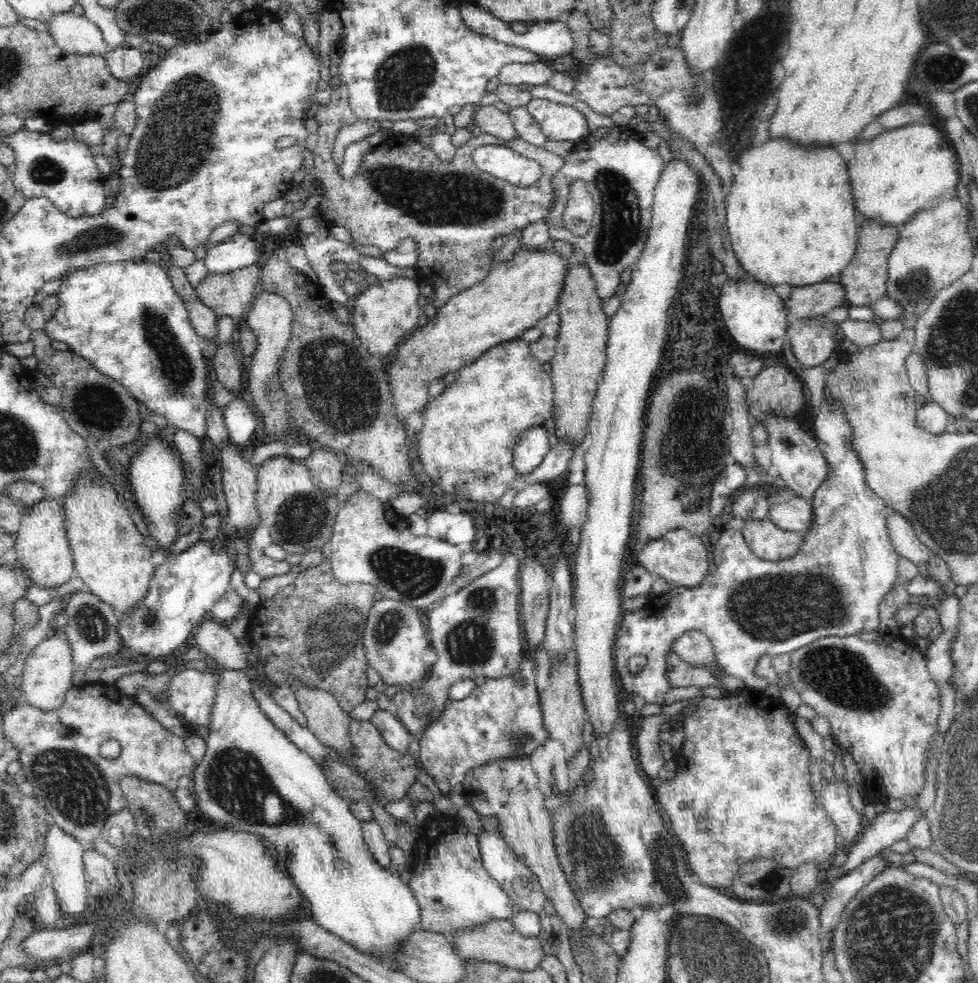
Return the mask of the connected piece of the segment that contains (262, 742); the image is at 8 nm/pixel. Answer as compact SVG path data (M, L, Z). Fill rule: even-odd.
M224 669L220 670L220 682L218 686L213 687L213 705L210 707L209 712L209 725L210 734L206 738L206 752L202 758L200 764L197 764L196 770L194 770L194 794L198 798L198 808L212 820L216 820L217 824L232 825L236 830L248 830L252 834L258 834L258 836L264 836L268 838L278 852L278 858L282 862L286 862L286 868L290 872L292 880L298 884L298 888L304 893L306 900L309 902L309 908L312 909L312 918L316 921L324 930L330 931L332 934L340 937L344 942L352 945L354 949L359 950L360 953L368 955L369 951L387 951L389 947L396 946L400 939L403 939L405 935L408 935L410 931L420 926L420 907L413 897L412 891L409 889L407 882L401 876L395 876L386 867L380 866L367 847L366 841L362 840L363 834L360 828L361 822L354 817L354 814L350 811L351 801L347 798L340 797L333 790L330 783L327 781L325 771L321 766L311 757L311 755L304 753L299 747L295 745L280 731L279 727L272 722L271 718L268 718L258 699L255 697L251 688L254 685L254 680L250 680L248 676L249 672L240 674L238 670Z

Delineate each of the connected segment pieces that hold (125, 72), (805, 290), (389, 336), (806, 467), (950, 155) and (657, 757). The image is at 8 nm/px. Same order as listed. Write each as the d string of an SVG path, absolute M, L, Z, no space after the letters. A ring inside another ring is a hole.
M125 44L116 50L108 51L104 58L107 61L109 72L116 79L135 86L144 60L138 48L130 48Z
M836 280L795 286L791 291L790 299L785 306L798 318L812 318L825 314L835 306L848 303L845 299L845 290Z
M395 277L368 286L351 300L351 324L356 329L356 336L364 348L372 354L380 356L394 356L397 346L410 334L416 326L424 321L424 313L418 304L420 290L418 278Z
M768 413L762 424L767 432L767 444L771 450L771 466L778 470L782 480L796 496L811 501L828 476L828 463L823 451L795 417L784 417Z
M912 123L897 129L884 130L872 140L860 139L853 144L856 156L846 162L859 222L864 218L878 219L880 223L902 226L916 211L928 210L936 206L941 199L952 198L957 194L958 155L944 133L938 128L938 124L932 126L930 123Z
M652 715L641 718L638 725L640 725L640 732L635 736L636 760L650 781L658 777L664 766L665 760L660 751L661 739L658 733L665 727L665 723L662 716Z

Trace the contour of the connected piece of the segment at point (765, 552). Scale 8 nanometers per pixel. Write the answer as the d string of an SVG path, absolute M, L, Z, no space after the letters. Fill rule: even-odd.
M769 519L736 523L757 558L777 562L793 558L803 545L804 534L781 530Z

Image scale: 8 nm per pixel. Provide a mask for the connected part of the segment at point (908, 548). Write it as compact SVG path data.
M892 508L887 510L886 521L888 524L889 540L894 551L900 559L905 558L917 566L928 566L931 551L921 544L916 537L913 525L908 523L902 514Z

